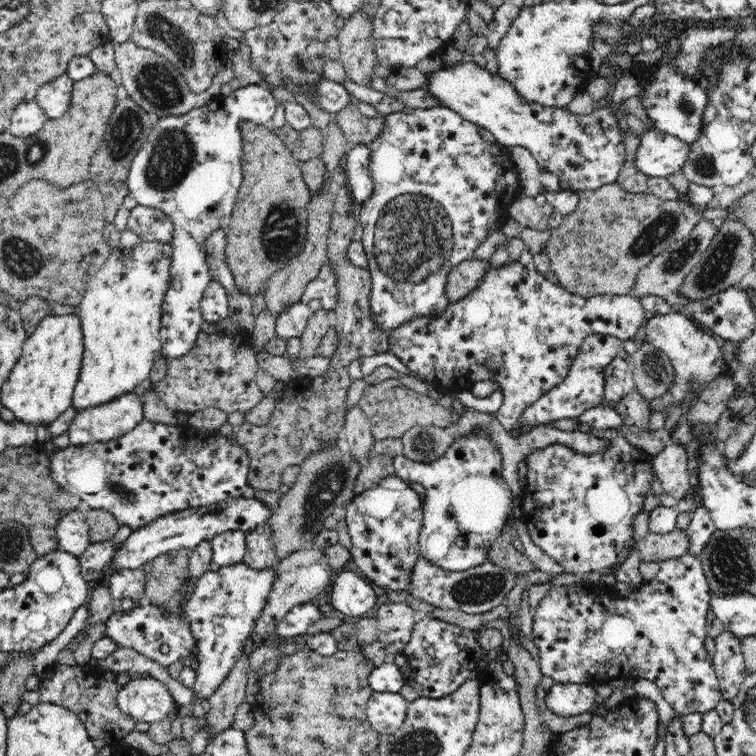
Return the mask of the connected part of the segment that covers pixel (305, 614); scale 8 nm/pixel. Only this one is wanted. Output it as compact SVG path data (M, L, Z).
M314 601L294 606L278 624L275 634L290 638L303 635L310 626L323 618L323 609L315 606Z

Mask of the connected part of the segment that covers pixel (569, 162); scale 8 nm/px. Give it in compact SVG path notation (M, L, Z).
M471 59L444 65L441 69L428 73L427 79L427 92L434 99L438 99L442 107L450 108L480 129L488 130L504 149L510 146L528 149L537 161L541 173L556 174L561 182L566 182L574 191L596 190L600 186L616 183L622 166L627 162L623 144L626 127L615 112L615 105L612 102L597 105L588 115L576 115L566 108L542 107L536 103L528 103L516 93L516 88L510 82L476 65Z

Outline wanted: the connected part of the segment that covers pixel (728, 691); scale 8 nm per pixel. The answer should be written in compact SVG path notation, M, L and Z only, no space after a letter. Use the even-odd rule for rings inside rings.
M723 630L719 636L716 636L715 641L716 652L711 658L720 683L721 698L732 701L748 675L741 639L732 632Z

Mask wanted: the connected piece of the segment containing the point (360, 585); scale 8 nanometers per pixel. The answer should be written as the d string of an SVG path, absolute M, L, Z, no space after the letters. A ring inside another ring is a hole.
M340 572L334 578L331 607L345 616L360 617L375 608L380 591L354 572Z

